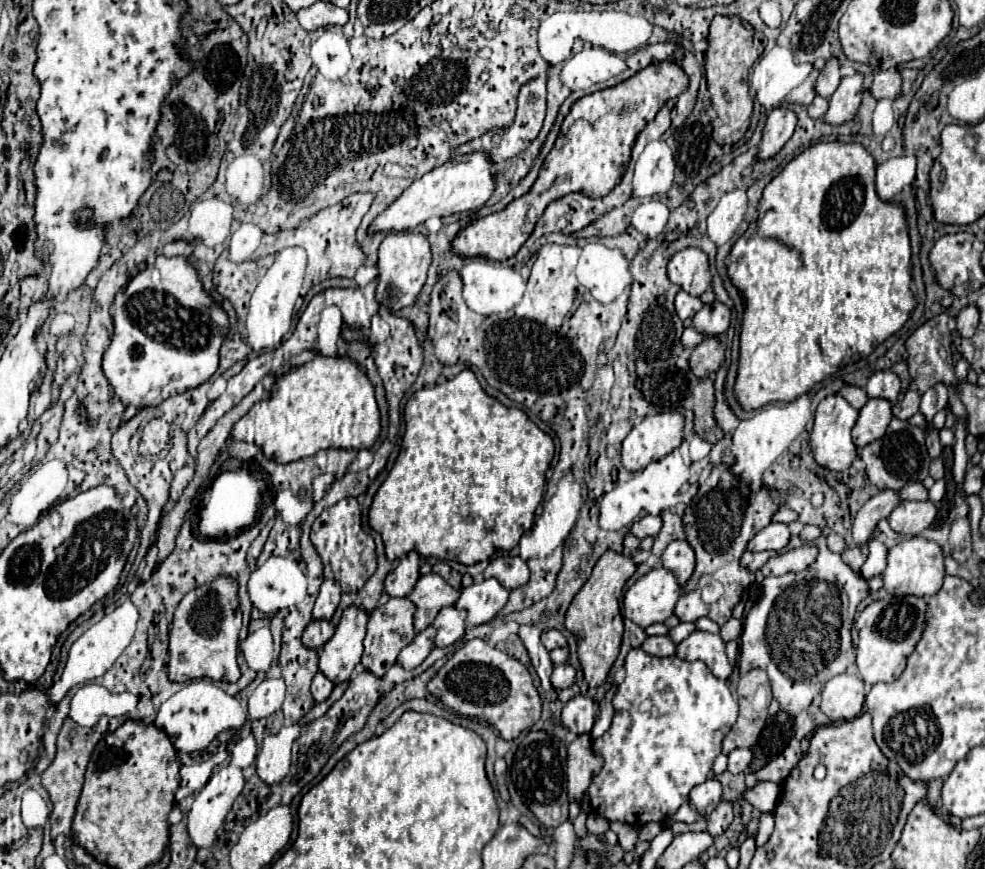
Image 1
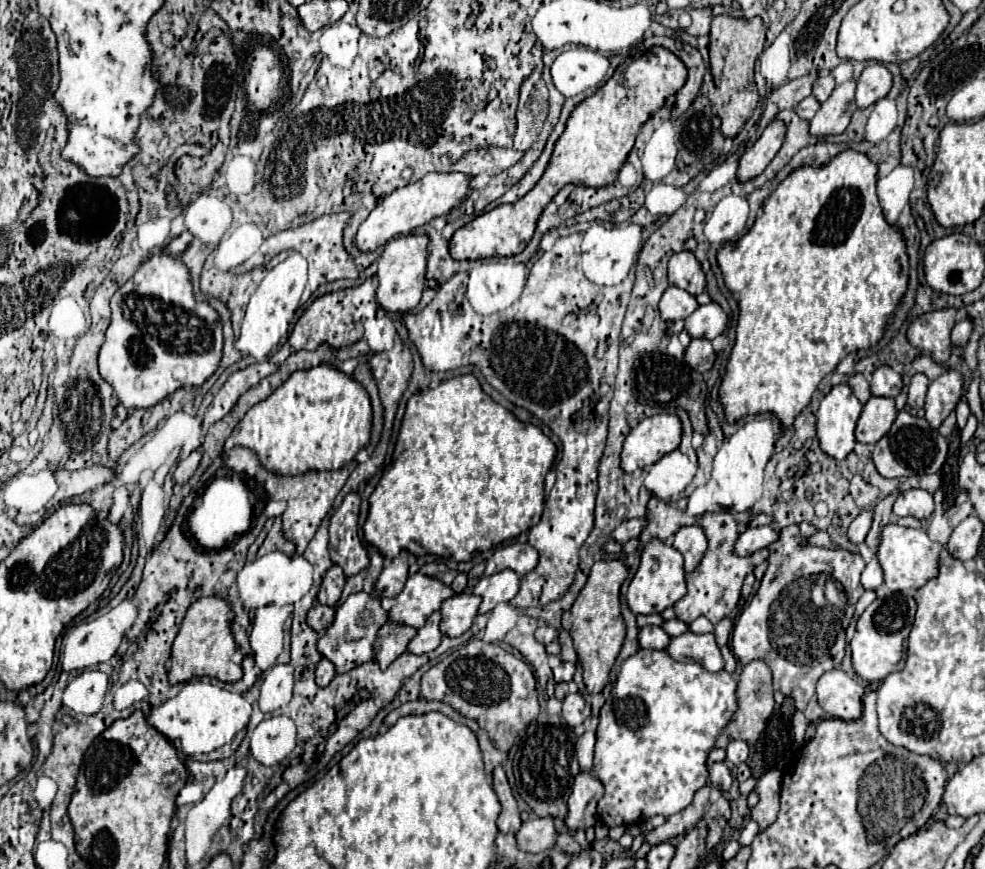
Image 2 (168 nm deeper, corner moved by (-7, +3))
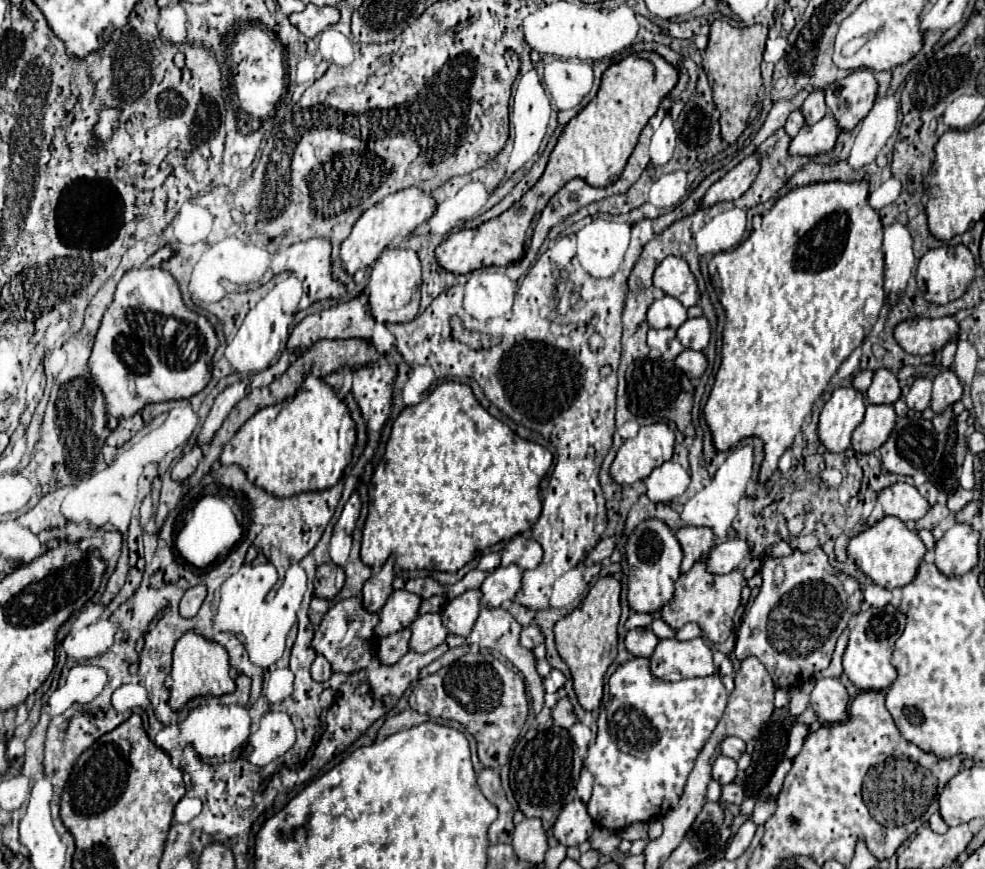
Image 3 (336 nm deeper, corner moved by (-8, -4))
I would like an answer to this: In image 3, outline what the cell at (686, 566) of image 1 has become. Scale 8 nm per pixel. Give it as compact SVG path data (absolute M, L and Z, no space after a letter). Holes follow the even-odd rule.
M683 526L675 532L681 548L683 548L683 562L681 562L681 572L689 572L691 566L705 558L707 552L711 552L711 548L717 546L715 534L709 528L691 528L691 526Z

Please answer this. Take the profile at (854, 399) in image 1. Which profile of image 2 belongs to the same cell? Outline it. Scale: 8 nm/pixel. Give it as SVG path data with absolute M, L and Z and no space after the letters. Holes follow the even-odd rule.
M860 373L852 375L852 377L848 379L848 385L850 385L852 393L858 397L858 401L860 401L862 405L872 397L872 393L870 393L870 385L868 385L868 381L866 381L864 375L860 375Z

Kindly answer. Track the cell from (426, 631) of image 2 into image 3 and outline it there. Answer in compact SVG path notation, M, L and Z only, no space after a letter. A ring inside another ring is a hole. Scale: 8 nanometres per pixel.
M421 614L413 620L409 628L413 632L409 646L415 652L429 652L431 648L443 644L449 634L439 614Z

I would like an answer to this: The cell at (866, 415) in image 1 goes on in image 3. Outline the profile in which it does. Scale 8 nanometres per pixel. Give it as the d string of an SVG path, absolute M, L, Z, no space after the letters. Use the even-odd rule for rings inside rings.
M879 404L879 406L867 406L863 422L853 432L853 450L861 454L871 454L889 438L893 426L895 426L897 414L891 404Z

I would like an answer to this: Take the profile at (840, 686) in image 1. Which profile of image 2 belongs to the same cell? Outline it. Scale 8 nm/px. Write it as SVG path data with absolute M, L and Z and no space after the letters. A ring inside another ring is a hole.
M842 669L824 673L816 685L820 707L830 715L844 721L858 719L862 715L864 685L848 677Z

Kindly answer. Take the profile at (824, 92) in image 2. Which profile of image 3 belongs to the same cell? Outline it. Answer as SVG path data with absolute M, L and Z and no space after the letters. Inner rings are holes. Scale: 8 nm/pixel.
M815 90L807 96L807 100L801 106L805 124L815 124L827 114L827 106L823 104L823 90Z

